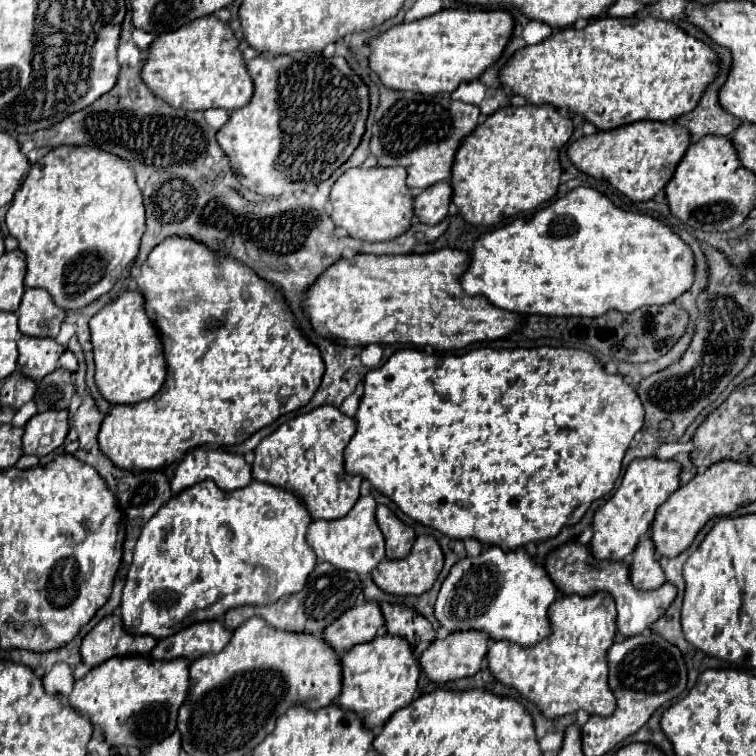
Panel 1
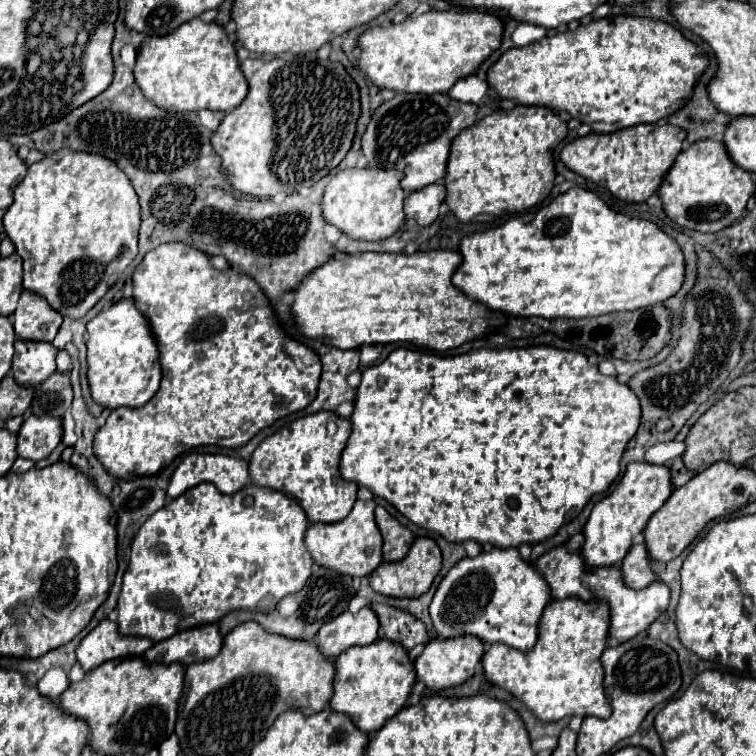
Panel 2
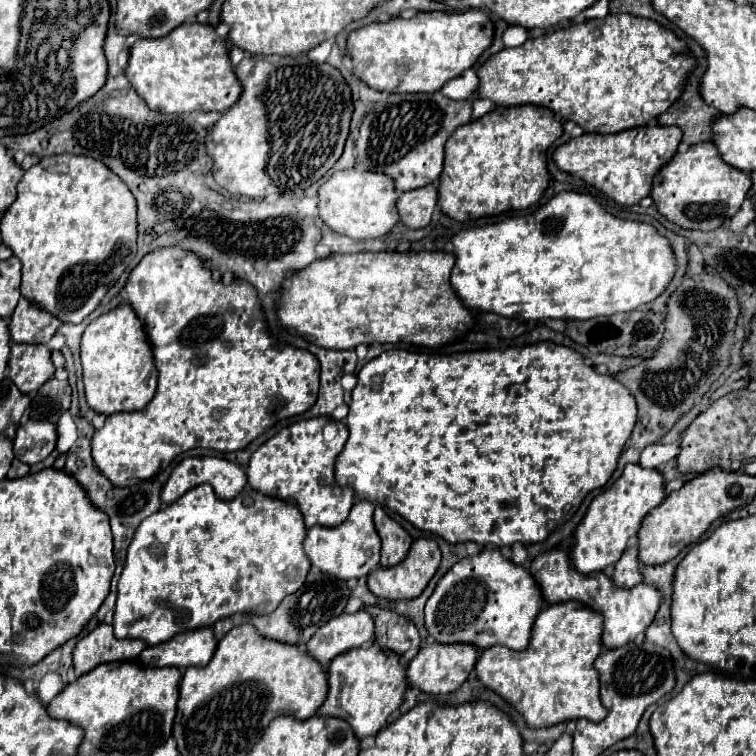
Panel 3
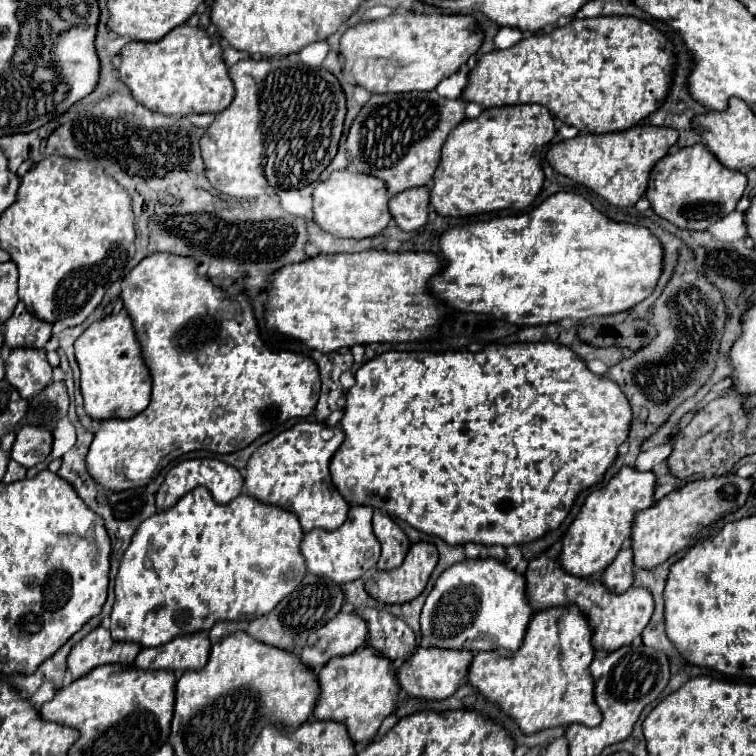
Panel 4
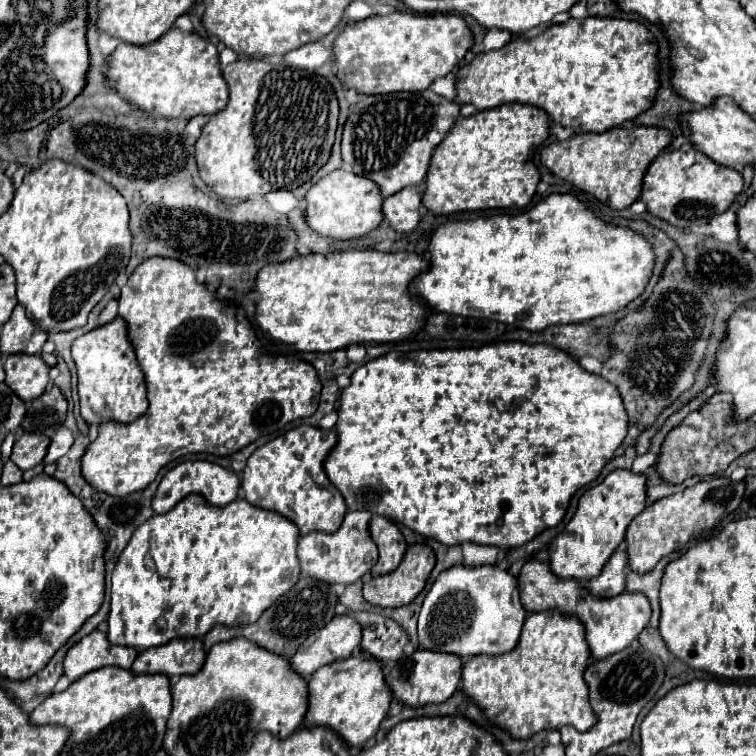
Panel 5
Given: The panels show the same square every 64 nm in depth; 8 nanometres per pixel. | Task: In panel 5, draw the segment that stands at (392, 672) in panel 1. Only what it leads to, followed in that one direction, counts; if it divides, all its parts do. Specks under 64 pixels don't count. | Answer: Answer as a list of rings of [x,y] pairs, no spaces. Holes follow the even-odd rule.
[[[356,654],[312,674],[308,682],[308,710],[302,726],[326,726],[334,730],[346,746],[364,748],[364,742],[376,734],[380,722],[386,718],[390,702],[392,696],[384,684],[380,662],[366,654]]]

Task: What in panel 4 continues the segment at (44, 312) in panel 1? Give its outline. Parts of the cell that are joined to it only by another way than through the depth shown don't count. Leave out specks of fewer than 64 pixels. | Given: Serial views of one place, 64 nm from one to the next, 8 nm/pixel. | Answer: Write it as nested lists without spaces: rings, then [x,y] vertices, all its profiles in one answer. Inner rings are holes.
[[[18,302],[14,314],[4,322],[4,342],[10,350],[14,348],[44,348],[50,338],[52,324],[38,324],[32,314],[26,312],[26,304]]]

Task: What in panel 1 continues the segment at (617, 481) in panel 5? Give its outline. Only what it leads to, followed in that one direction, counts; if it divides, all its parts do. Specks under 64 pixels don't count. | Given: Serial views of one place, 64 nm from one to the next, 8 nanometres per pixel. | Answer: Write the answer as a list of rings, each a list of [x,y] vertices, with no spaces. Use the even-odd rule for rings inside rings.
[[[640,458],[632,460],[628,472],[624,474],[620,488],[614,496],[602,504],[592,520],[592,542],[590,552],[596,560],[610,560],[622,562],[626,556],[632,554],[638,538],[650,528],[654,514],[666,498],[678,490],[678,474],[680,464],[674,460],[656,460],[656,458]]]

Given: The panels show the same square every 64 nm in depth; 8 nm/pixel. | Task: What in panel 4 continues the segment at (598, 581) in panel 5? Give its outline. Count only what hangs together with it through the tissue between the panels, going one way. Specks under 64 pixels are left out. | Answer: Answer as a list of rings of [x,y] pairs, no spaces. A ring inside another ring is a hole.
[[[626,546],[618,552],[616,560],[604,570],[604,574],[600,576],[600,582],[604,584],[606,590],[614,592],[614,594],[622,594],[632,586],[632,550]]]

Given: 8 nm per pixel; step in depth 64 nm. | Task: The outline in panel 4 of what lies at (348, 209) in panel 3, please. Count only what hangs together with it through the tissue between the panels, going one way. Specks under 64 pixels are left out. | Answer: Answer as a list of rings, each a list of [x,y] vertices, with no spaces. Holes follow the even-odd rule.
[[[338,170],[328,176],[328,180],[320,182],[318,188],[312,192],[312,210],[314,210],[314,222],[328,234],[338,238],[368,238],[376,236],[386,228],[390,222],[388,212],[388,192],[384,182],[380,182],[374,176],[350,172],[350,170]]]

